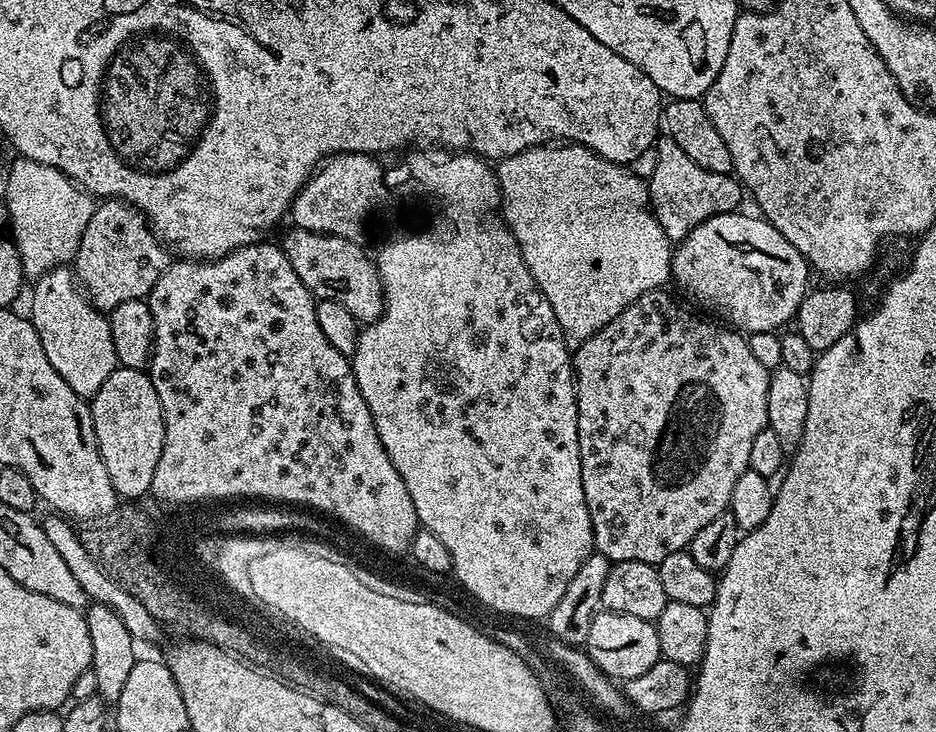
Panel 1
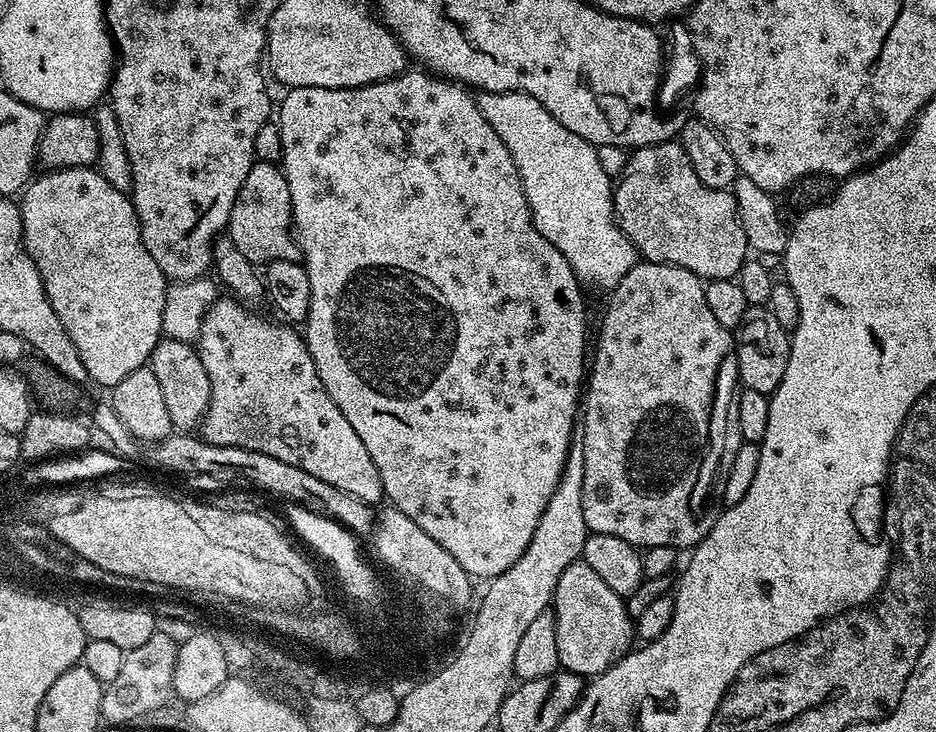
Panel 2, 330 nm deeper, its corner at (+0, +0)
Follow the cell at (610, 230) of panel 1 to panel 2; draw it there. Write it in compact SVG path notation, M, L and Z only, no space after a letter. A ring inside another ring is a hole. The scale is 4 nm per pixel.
M480 92L475 97L478 110L482 110L482 118L494 126L494 134L502 138L502 146L510 150L510 158L520 175L522 190L526 194L528 209L532 215L532 225L570 262L577 280L585 289L616 288L630 274L630 270L638 263L636 247L626 238L626 234L616 223L616 210L612 207L614 180L602 170L602 162L598 162L597 145L586 142L586 138L578 138L574 130L566 130L538 98L530 98L525 92Z

